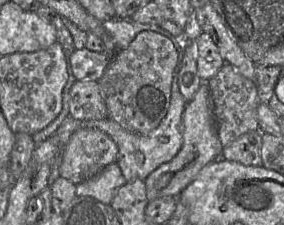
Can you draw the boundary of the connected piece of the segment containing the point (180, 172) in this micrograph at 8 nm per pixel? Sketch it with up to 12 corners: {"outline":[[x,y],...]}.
{"outline":[[210,90],[185,107],[183,145],[144,180],[148,201],[178,198],[222,156]]}

